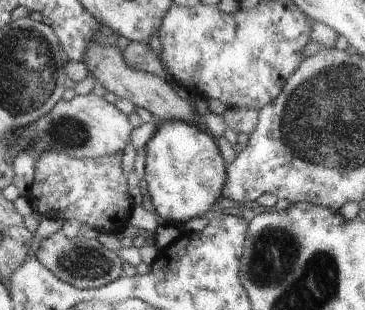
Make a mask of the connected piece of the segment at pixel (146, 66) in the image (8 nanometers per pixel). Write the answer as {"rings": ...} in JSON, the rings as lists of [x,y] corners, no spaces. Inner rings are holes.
{"rings":[[[131,41],[121,52],[123,64],[134,71],[141,71],[166,81],[166,73],[158,56],[150,50],[147,43]]]}

